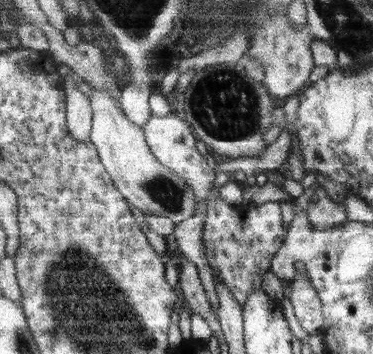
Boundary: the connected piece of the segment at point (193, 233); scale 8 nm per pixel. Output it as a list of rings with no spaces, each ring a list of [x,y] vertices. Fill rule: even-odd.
[[[209,200],[197,202],[195,213],[189,219],[178,223],[172,234],[175,237],[176,248],[180,250],[183,258],[197,265],[199,279],[201,279],[201,285],[205,289],[207,300],[211,303],[211,309],[218,314],[219,301],[215,291],[216,281],[214,271],[206,258],[204,242],[207,201]]]

